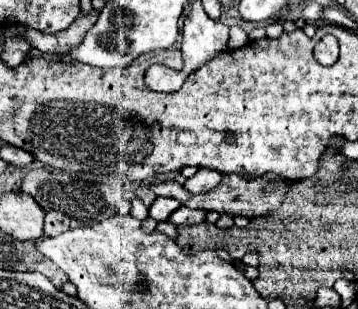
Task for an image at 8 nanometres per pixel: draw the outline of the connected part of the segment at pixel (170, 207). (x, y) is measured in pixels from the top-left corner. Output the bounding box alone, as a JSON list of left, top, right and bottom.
[149,198,181,222]

